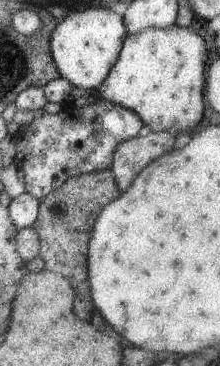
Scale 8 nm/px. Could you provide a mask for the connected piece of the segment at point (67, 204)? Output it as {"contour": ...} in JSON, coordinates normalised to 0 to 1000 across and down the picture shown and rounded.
{"contour":[[[486,462],[336,481],[191,544],[182,587],[155,612],[191,656],[182,702],[205,716],[214,738],[282,749],[332,770],[368,820],[423,820],[400,699],[427,617],[459,577],[555,530],[527,478],[509,462]]]}

